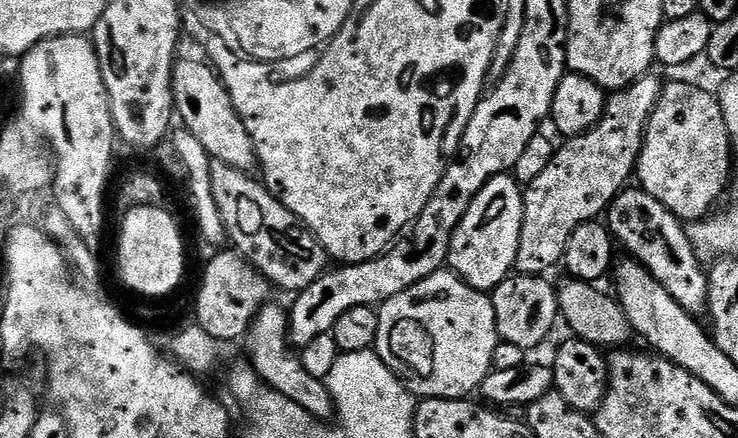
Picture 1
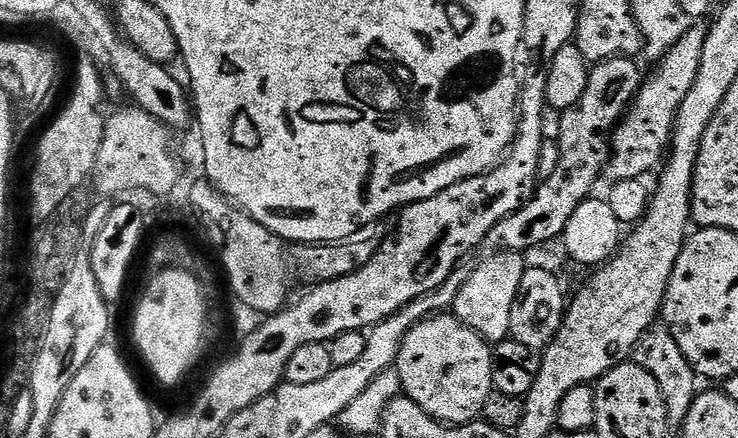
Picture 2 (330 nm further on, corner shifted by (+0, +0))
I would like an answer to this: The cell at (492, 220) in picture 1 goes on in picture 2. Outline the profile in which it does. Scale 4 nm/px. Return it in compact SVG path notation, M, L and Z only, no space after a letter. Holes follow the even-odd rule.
M493 252L485 255L470 274L466 286L458 290L458 298L451 311L462 323L470 326L480 337L495 346L512 335L510 310L514 310L514 298L518 298L518 286L522 286L522 274L526 267L525 257L518 252Z

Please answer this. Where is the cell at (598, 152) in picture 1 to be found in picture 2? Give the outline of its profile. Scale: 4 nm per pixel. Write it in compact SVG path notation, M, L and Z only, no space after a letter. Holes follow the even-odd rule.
M691 25L679 42L655 65L656 70L652 76L643 81L639 94L632 99L632 107L625 112L615 132L611 133L610 155L606 169L609 181L638 180L647 177L647 172L656 163L657 167L665 159L680 103L690 92L698 74L706 32L705 25Z

